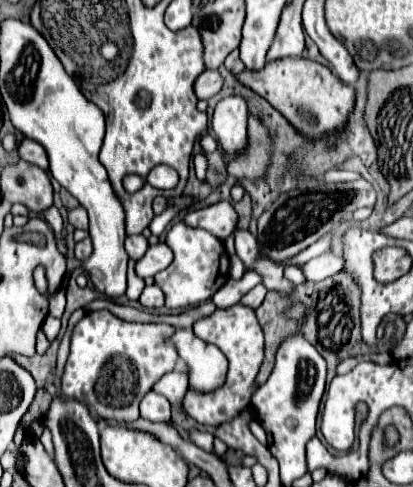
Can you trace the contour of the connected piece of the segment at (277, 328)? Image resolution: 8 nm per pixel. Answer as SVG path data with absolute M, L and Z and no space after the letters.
M268 292L264 302L260 304L260 308L256 308L258 322L266 336L266 358L262 362L262 368L260 368L260 374L256 380L260 384L264 384L272 372L274 354L276 354L280 342L286 336L290 336L292 332L296 332L296 322L286 318L286 310L288 310L286 304L288 302L282 302L282 296L278 296L276 292Z

